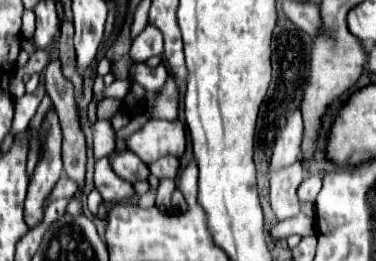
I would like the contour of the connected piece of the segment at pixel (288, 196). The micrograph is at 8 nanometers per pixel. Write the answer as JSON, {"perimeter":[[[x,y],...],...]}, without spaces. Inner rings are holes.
{"perimeter":[[[299,161],[293,167],[285,167],[281,171],[271,173],[269,203],[271,203],[271,209],[277,217],[277,221],[299,215],[297,187],[303,179],[305,179],[305,171],[303,171]]]}

